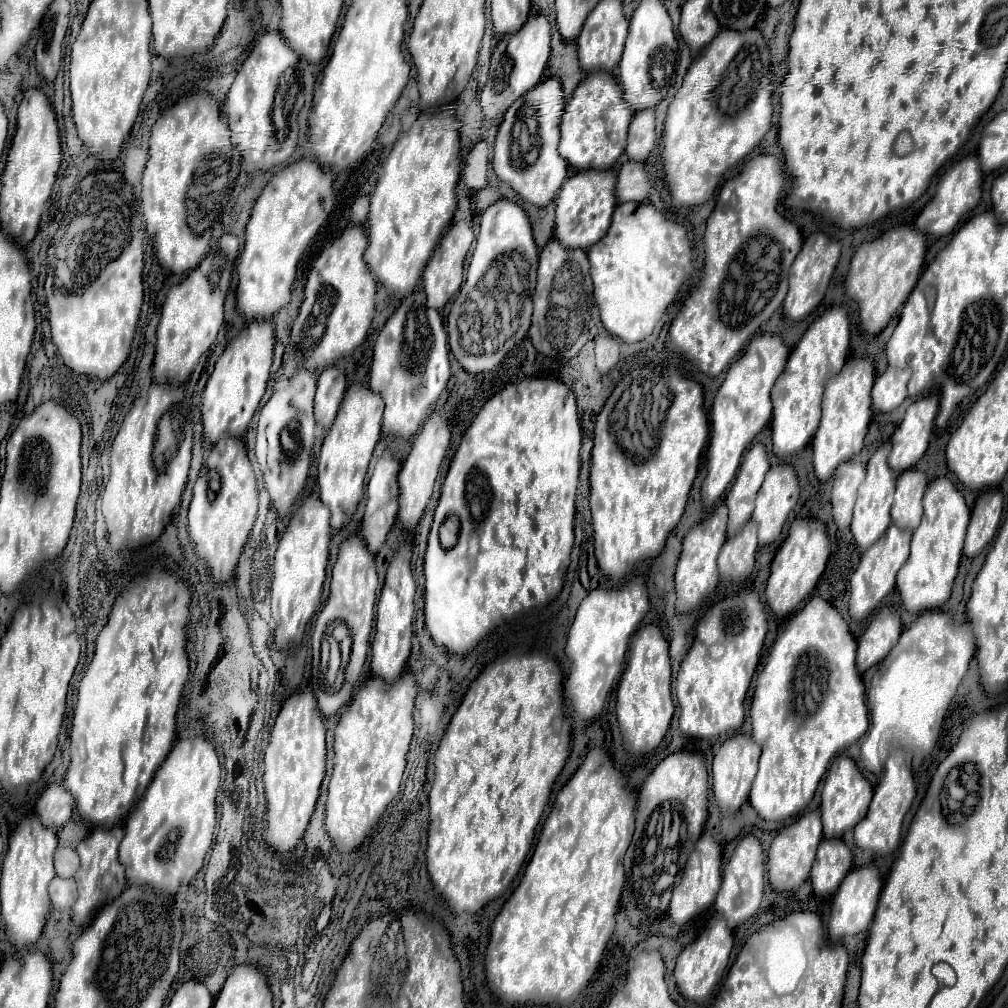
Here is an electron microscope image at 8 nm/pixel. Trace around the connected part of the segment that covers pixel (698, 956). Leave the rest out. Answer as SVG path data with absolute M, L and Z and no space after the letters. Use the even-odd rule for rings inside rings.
M714 914L708 920L708 924L704 926L704 930L700 932L700 936L692 944L688 944L678 956L676 970L674 970L678 990L688 1000L694 1000L694 1002L704 1002L704 998L710 998L726 974L726 964L728 964L732 946L734 946L732 930L726 926L726 922L724 922L724 918L720 918L720 914Z

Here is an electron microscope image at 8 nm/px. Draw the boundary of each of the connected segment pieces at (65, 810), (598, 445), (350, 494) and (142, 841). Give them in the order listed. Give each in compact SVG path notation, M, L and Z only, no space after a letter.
M58 782L50 784L36 802L36 812L40 814L40 820L46 826L54 826L58 830L62 828L62 824L70 820L72 810L74 810L72 794L68 794L68 790Z
M666 366L658 376L650 376L650 380L646 376L642 376L642 370L634 370L632 374L624 376L616 388L612 390L610 398L606 400L604 408L600 410L596 424L594 424L594 448L592 448L592 470L590 470L590 512L592 512L592 530L594 530L594 554L598 560L598 568L614 578L622 578L638 560L646 560L646 558L654 558L660 554L666 536L672 532L672 528L678 524L684 508L686 508L686 500L688 500L688 492L692 488L692 482L698 476L698 464L702 450L706 446L708 440L708 418L702 410L702 386L698 382L688 382L686 376L678 374L678 370L674 366Z
M352 384L346 394L340 410L336 414L336 422L328 430L322 450L318 456L318 488L320 500L330 508L332 518L330 526L340 530L356 512L358 502L364 494L364 476L374 452L376 442L380 440L384 402L380 394L370 390L366 384Z
M202 734L180 738L164 764L158 768L144 798L136 804L134 812L126 820L126 834L118 848L118 860L126 870L126 878L134 884L146 884L152 888L176 894L186 886L202 868L204 856L212 846L212 828L216 828L216 796L220 788L220 762L214 744Z

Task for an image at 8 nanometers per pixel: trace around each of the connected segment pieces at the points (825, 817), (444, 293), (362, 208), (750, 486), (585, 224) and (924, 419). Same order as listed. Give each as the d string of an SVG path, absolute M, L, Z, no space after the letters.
M836 756L822 788L822 826L824 826L824 838L842 838L846 830L852 830L860 818L864 818L868 806L872 800L872 784L862 776L858 766L850 756Z
M454 222L448 232L442 236L440 244L436 246L432 258L428 260L426 264L426 270L422 274L422 280L424 280L424 292L426 292L426 298L428 298L428 306L440 310L444 308L444 304L460 290L462 282L464 282L464 258L470 250L470 244L472 244L472 238L474 238L474 232L472 228L466 224L466 222Z
M360 196L360 198L354 200L354 204L352 204L352 220L356 224L364 224L366 222L368 204L370 204L370 196Z
M762 442L750 446L744 454L736 480L726 496L726 506L730 510L728 516L728 532L736 534L752 516L756 494L764 482L764 476L770 468L766 448Z
M584 170L564 182L556 198L556 238L566 248L590 248L608 230L616 208L616 174L614 170Z
M936 394L918 398L908 406L902 424L896 428L892 436L892 452L888 462L894 472L900 474L912 468L924 456L936 414L938 414Z

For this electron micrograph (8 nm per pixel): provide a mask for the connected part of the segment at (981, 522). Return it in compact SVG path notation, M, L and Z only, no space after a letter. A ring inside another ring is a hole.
M988 490L978 496L968 524L968 534L964 542L964 556L978 556L996 536L1004 500L998 490Z

